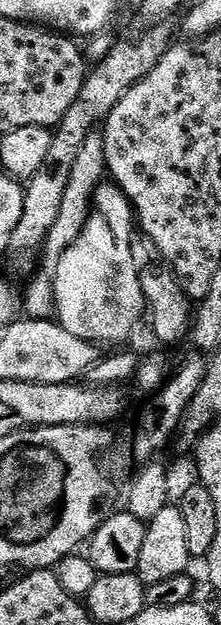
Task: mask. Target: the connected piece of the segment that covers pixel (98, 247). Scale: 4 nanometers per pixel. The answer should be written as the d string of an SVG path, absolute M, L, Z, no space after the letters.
M103 184L99 186L98 191L94 193L94 205L90 211L90 218L84 224L84 232L80 234L78 239L62 253L62 258L56 263L56 277L54 279L54 309L56 311L56 320L68 332L72 332L72 336L80 336L80 340L88 340L95 344L118 344L118 312L134 312L138 310L141 314L147 313L146 297L140 288L140 280L138 279L139 267L134 266L134 230L136 234L136 215L134 207L130 205L130 201L124 196L124 192L119 186L113 184Z

